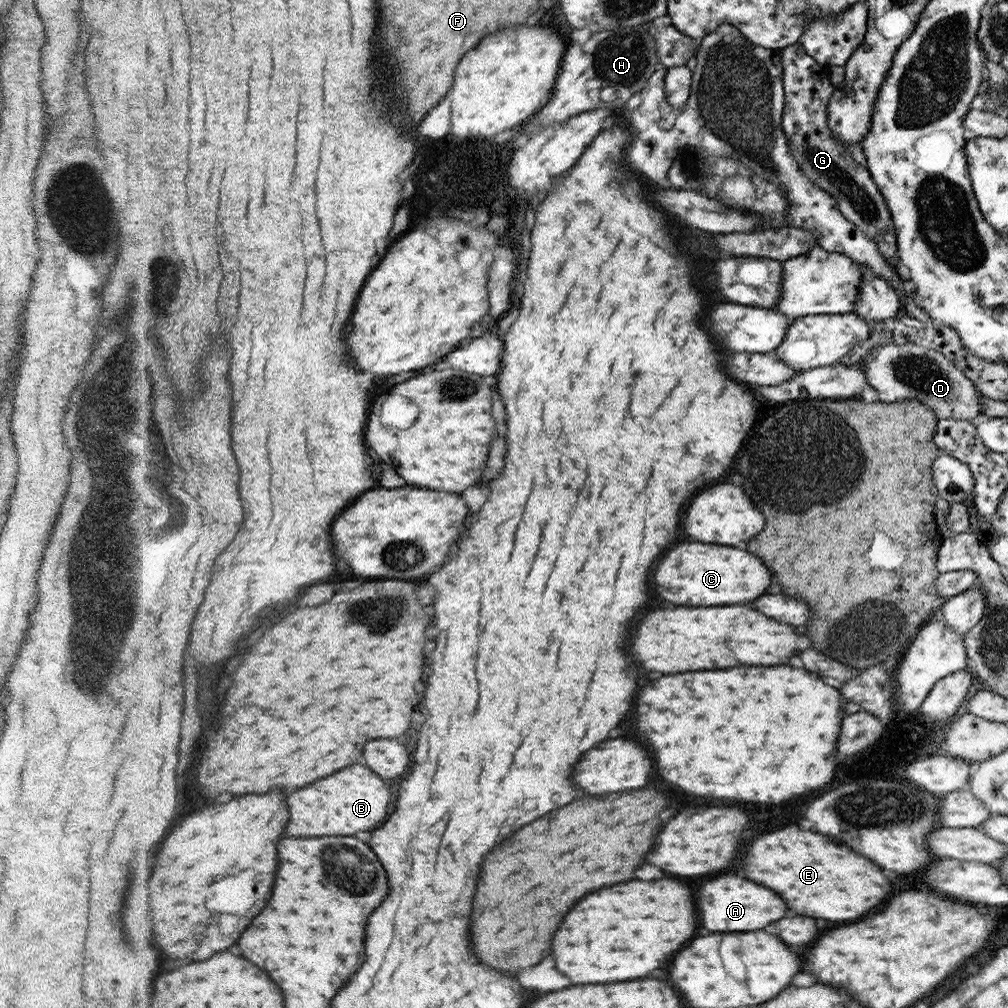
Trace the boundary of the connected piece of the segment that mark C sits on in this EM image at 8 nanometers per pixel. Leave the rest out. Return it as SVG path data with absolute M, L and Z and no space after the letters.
M684 542L666 552L654 572L656 592L676 606L730 606L752 602L766 592L772 574L754 554L732 546L712 546L702 542Z

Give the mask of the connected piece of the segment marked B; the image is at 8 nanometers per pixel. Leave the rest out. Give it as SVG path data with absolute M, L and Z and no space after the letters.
M356 764L330 778L324 778L308 788L290 796L290 810L294 814L290 822L292 836L354 836L362 830L376 830L386 822L390 806L390 790L386 780L372 768Z

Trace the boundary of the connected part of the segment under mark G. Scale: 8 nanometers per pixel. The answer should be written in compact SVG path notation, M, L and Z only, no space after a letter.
M799 42L787 46L780 54L785 95L782 131L789 140L800 170L812 184L826 190L838 203L841 213L877 244L876 236L888 228L891 214L884 201L886 197L878 191L862 155L857 153L854 157L854 152L849 152L847 146L843 146L843 142L830 133L827 104L835 86L831 84L828 72L806 54Z

